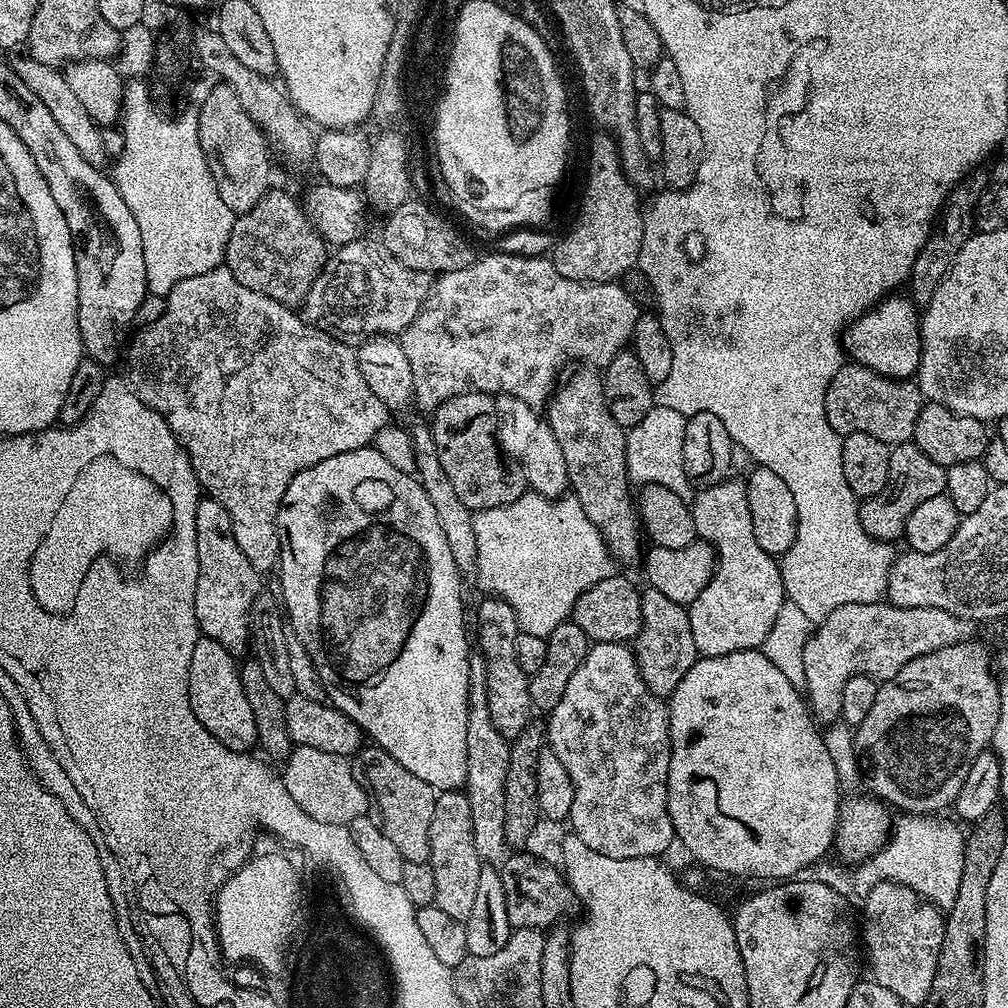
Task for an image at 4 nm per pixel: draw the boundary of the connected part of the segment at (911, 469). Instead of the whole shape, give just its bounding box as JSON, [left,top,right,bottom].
[860,442,948,541]

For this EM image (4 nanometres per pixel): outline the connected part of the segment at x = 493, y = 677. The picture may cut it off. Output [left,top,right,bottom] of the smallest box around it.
[474,595,534,738]

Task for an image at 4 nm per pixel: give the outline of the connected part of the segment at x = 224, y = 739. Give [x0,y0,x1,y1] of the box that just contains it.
[188,635,258,753]

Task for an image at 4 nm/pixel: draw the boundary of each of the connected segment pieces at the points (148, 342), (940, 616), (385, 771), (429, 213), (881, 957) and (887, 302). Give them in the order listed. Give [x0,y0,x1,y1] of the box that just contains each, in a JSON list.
[[127,266,390,574],[803,602,972,722],[351,746,438,865],[380,198,476,274],[862,881,945,1006],[844,294,920,377]]

